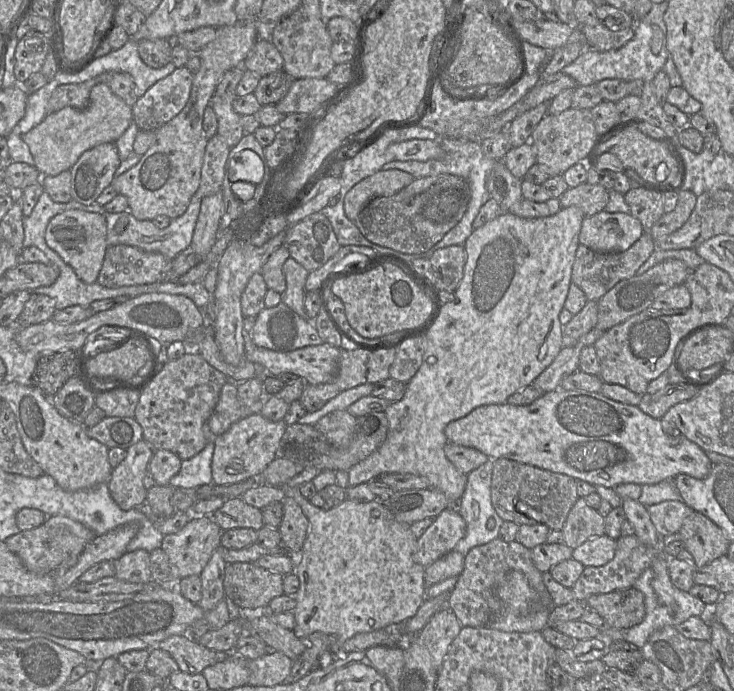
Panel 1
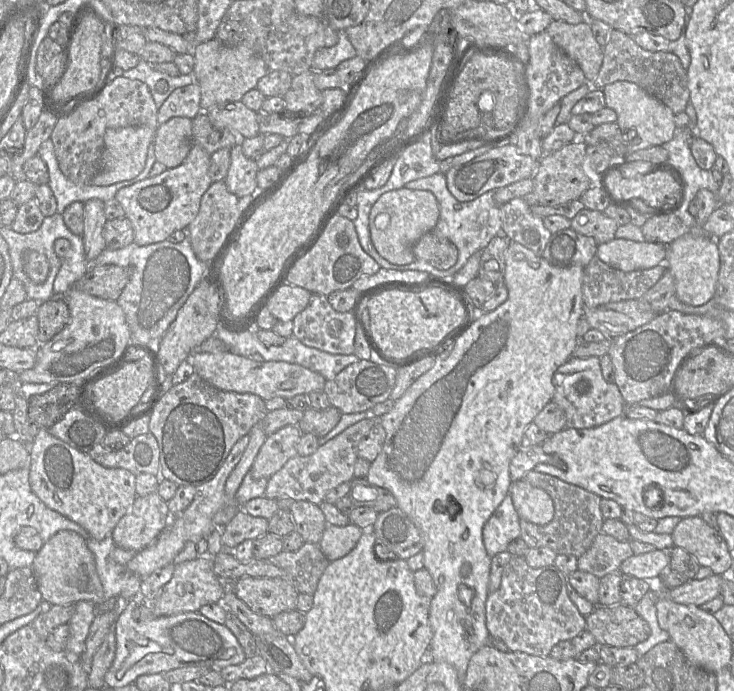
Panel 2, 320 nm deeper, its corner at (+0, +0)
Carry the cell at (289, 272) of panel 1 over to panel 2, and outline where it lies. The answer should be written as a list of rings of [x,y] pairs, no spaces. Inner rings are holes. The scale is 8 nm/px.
[[[312,294],[306,308],[298,313],[292,322],[293,336],[304,345],[331,354],[353,354],[356,327],[360,327],[356,311],[337,312],[330,305],[327,296]]]

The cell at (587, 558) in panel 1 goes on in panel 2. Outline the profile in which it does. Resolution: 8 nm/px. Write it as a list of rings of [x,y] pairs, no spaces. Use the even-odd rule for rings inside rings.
[[[655,548],[651,552],[640,555],[632,555],[620,566],[620,572],[624,576],[634,576],[645,579],[650,583],[656,582],[670,567],[670,554],[668,550]]]

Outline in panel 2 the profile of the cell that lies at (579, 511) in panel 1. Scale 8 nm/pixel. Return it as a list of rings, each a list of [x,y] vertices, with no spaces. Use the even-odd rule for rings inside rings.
[[[600,532],[590,548],[577,559],[578,569],[599,579],[607,574],[620,571],[621,564],[634,555],[629,542],[621,542]]]

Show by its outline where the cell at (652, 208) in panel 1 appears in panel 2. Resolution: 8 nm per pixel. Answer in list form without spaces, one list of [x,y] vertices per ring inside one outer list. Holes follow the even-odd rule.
[[[676,213],[649,216],[641,230],[646,241],[663,245],[669,245],[687,232]]]

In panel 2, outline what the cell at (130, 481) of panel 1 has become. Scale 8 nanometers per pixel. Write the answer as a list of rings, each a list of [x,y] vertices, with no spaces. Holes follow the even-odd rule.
[[[157,492],[137,496],[112,532],[116,547],[140,552],[170,525],[171,513]]]

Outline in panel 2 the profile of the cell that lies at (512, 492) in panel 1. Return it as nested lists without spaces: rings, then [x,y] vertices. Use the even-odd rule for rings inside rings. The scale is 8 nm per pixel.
[[[531,470],[521,479],[532,486],[546,491],[554,503],[554,517],[546,525],[537,525],[520,519],[521,538],[529,548],[548,547],[556,554],[582,556],[592,545],[595,537],[602,532],[604,517],[600,509],[601,497],[574,484]]]

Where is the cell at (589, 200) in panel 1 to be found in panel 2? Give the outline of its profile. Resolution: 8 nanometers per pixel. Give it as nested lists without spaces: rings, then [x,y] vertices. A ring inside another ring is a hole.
[[[587,208],[582,209],[571,222],[571,228],[575,232],[592,237],[597,244],[613,240],[619,227],[615,220],[603,212]]]

